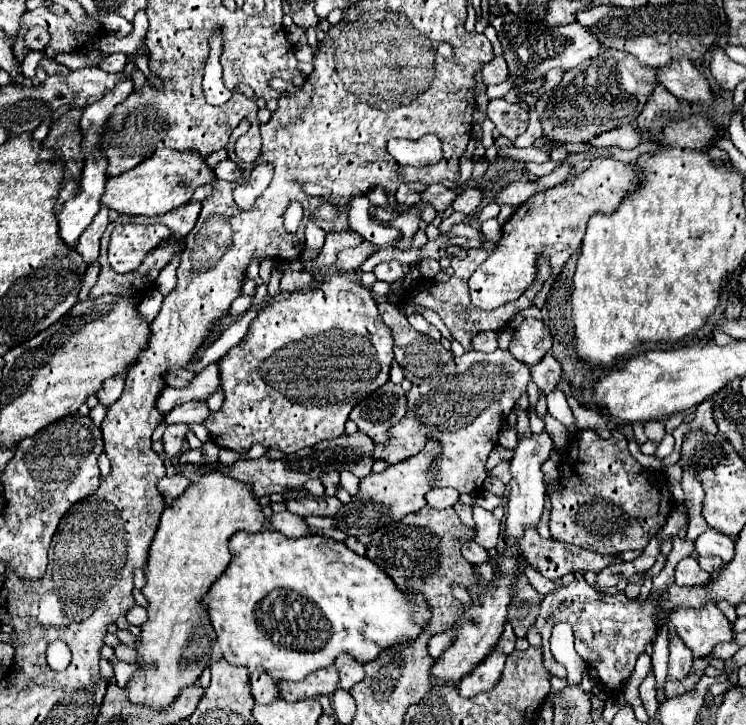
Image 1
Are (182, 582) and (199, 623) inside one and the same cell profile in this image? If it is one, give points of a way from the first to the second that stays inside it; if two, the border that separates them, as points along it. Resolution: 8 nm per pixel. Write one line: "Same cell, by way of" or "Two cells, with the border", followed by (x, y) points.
Same cell, by way of (192, 603)

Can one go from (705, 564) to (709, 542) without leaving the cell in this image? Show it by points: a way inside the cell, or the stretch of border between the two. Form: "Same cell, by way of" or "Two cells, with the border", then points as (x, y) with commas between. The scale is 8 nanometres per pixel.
Two cells, with the border (699, 556), (720, 557), (725, 565)

